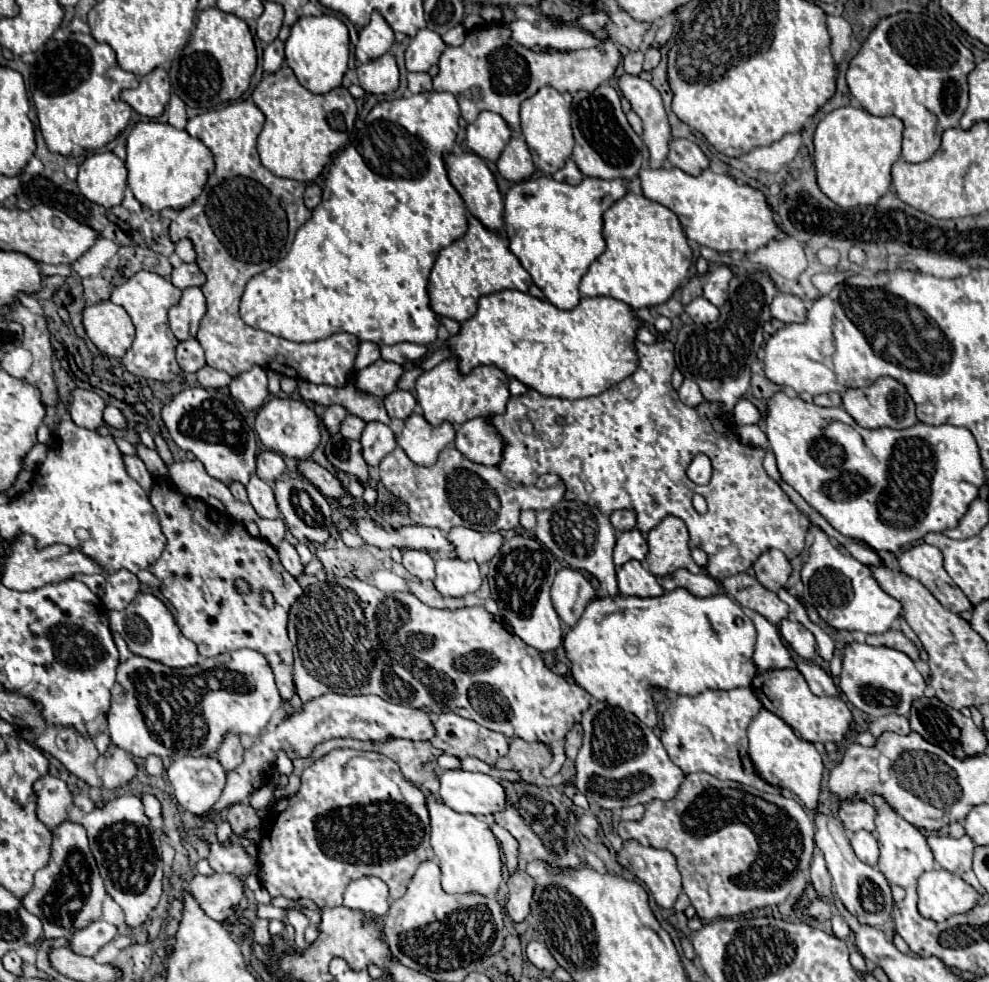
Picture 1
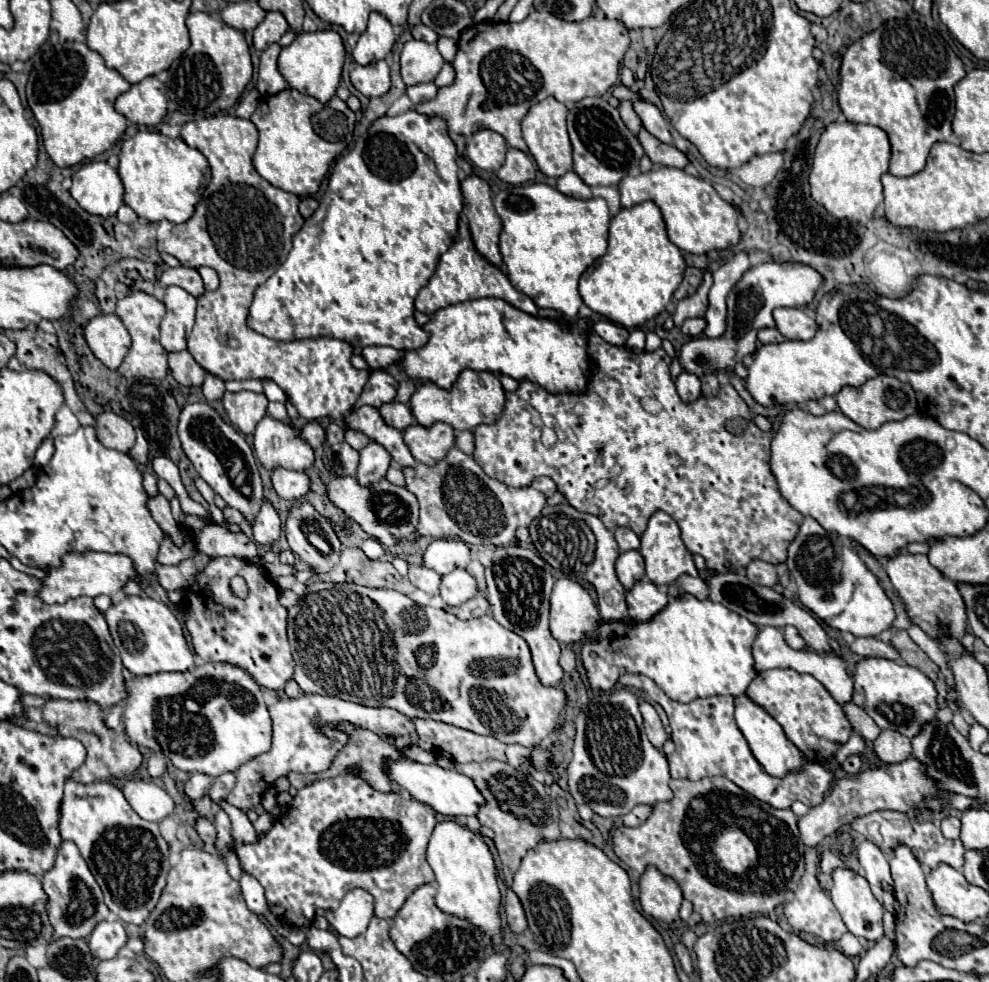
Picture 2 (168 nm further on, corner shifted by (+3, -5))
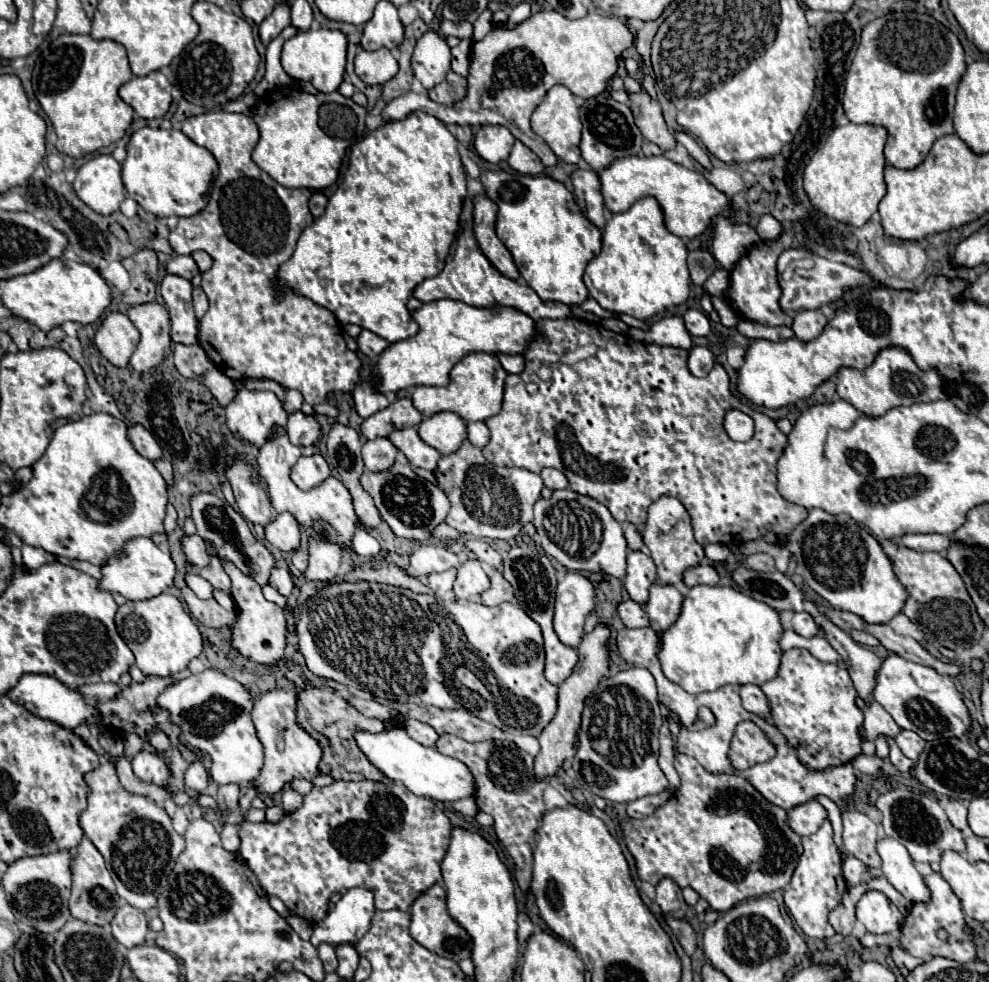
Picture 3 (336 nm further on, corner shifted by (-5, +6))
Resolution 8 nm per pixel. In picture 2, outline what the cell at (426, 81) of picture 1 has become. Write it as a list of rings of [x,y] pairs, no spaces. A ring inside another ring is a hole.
[[[424,82],[424,84],[416,84],[416,86],[410,86],[406,92],[408,92],[408,98],[412,100],[412,104],[420,104],[420,102],[426,102],[426,100],[432,100],[436,96],[436,86],[432,82]]]

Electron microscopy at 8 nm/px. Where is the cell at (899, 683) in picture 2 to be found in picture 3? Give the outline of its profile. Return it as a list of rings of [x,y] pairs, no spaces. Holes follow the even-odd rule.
[[[890,655],[888,659],[884,659],[882,669],[878,671],[874,699],[892,715],[892,719],[902,729],[918,733],[924,741],[952,739],[952,737],[962,739],[968,737],[972,729],[970,713],[952,677],[940,675],[932,667],[908,661],[900,655]]]

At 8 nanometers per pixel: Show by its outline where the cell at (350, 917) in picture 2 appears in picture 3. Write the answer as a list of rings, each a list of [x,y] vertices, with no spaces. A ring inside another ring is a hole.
[[[364,887],[348,889],[334,905],[334,909],[320,923],[314,925],[314,935],[310,939],[312,945],[314,947],[318,947],[318,943],[356,945],[368,933],[368,925],[372,923],[374,911],[376,907],[372,891]]]

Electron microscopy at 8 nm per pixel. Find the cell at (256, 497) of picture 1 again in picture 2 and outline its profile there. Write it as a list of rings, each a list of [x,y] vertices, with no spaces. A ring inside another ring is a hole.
[[[264,500],[264,504],[260,506],[260,512],[256,514],[256,520],[252,524],[252,532],[254,532],[254,540],[258,544],[272,544],[274,540],[278,540],[280,536],[280,516],[274,510],[274,506]]]

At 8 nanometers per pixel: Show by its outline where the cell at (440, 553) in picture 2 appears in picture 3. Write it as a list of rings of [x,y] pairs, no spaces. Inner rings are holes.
[[[422,543],[410,551],[406,573],[410,577],[422,577],[430,573],[442,573],[450,567],[458,567],[458,563],[458,555],[450,553],[446,547],[438,543]]]

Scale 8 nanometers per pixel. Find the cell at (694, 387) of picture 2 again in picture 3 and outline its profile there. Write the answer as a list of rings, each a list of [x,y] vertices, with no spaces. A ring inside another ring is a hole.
[[[692,347],[688,367],[696,377],[706,377],[714,365],[714,353],[708,347]]]

